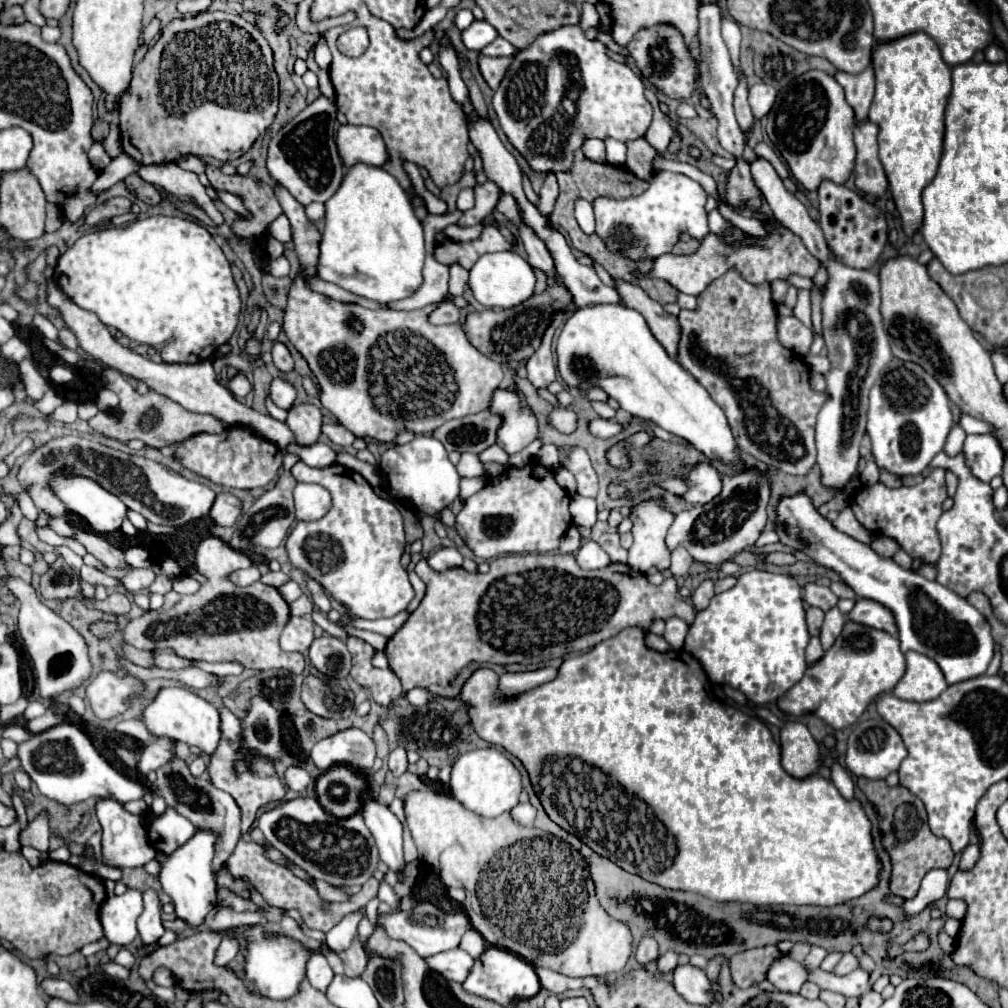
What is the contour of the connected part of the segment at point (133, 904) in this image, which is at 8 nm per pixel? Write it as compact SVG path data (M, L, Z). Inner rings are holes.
M126 890L120 896L106 898L100 906L100 922L110 944L130 946L134 942L138 936L136 920L142 910L142 892L138 890Z

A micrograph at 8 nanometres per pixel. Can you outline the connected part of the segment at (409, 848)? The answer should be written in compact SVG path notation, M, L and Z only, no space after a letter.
M404 826L404 860L406 860L406 862L412 862L412 860L416 860L416 858L418 858L418 854L416 854L414 840L412 840L410 832L408 832L406 826Z

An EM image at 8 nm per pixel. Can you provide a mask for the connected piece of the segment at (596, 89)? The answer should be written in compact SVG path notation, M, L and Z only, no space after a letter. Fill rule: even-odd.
M580 24L560 26L544 32L536 36L530 46L516 50L512 64L508 66L498 90L494 92L492 106L500 120L500 128L512 146L526 158L534 172L544 174L570 172L574 164L574 152L580 150L588 138L616 138L620 142L628 142L642 138L652 122L652 106L644 96L644 82L640 76L626 64L612 60L608 56L608 46L602 40L586 38L586 32Z

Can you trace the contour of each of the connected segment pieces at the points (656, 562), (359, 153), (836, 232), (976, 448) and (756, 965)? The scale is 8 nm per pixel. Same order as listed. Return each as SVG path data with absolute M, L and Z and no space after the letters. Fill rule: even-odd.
M642 500L630 510L634 544L628 550L628 566L638 572L648 572L652 566L666 570L670 552L666 550L664 536L674 520L664 500Z
M342 124L336 132L336 146L346 168L354 164L382 166L384 160L388 160L384 140L372 126Z
M824 180L820 184L818 198L820 198L820 226L836 258L852 268L872 268L878 262L888 238L886 216L874 204L862 200L858 192L848 190L846 186L830 180Z
M968 434L962 454L972 474L982 482L990 482L1002 472L1004 450L992 434Z
M764 946L764 948L752 948L744 950L740 954L734 954L730 958L730 972L734 986L738 988L750 988L766 980L768 968L776 958L780 958L778 946Z

